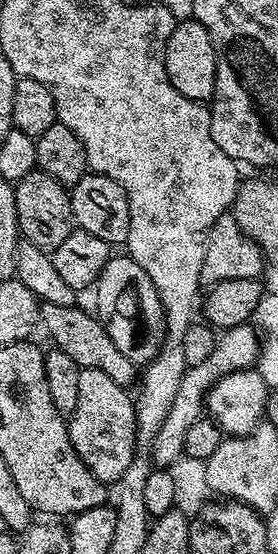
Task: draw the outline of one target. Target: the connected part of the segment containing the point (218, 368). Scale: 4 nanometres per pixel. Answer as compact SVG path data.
M241 323L237 327L228 328L218 338L211 357L206 357L200 365L186 366L179 383L179 393L175 395L175 401L171 407L171 413L167 415L167 421L163 421L163 429L159 429L151 448L152 462L158 468L172 468L174 466L172 463L185 455L187 429L191 429L191 425L195 425L195 421L202 418L207 407L209 391L225 376L236 371L250 370L258 362L261 344L262 340L258 332L249 323Z

